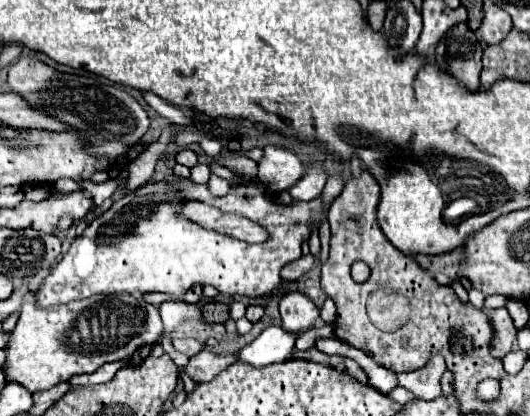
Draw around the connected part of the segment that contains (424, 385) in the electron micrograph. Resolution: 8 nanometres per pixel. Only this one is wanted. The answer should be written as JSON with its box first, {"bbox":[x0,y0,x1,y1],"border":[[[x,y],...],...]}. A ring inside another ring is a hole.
{"bbox":[397,368,441,400],"border":[[[419,368],[411,372],[397,372],[397,382],[399,386],[407,388],[415,396],[423,400],[435,400],[441,396],[441,386],[439,380],[441,376],[429,376],[429,368]]]}

